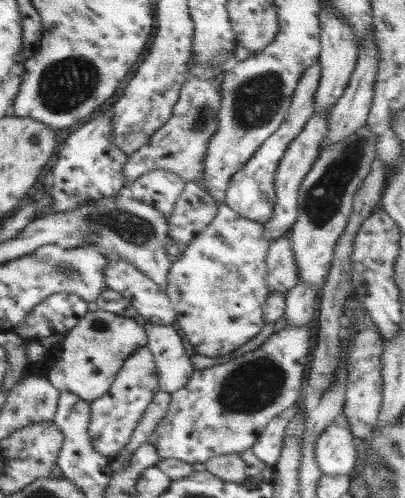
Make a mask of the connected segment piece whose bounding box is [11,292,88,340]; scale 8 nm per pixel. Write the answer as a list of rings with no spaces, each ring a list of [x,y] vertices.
[[[58,292],[58,294],[44,298],[38,306],[34,306],[32,312],[28,314],[26,322],[20,326],[14,326],[11,330],[24,340],[42,340],[42,338],[52,336],[53,333],[66,333],[86,312],[88,312],[88,302],[80,296],[74,293]]]

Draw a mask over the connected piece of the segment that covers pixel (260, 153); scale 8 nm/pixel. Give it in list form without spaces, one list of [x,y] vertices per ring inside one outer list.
[[[316,60],[312,66],[302,73],[298,86],[292,93],[291,105],[288,113],[286,113],[287,117],[280,123],[275,133],[262,142],[262,146],[252,154],[252,158],[242,166],[242,169],[230,177],[224,203],[232,210],[240,213],[240,215],[262,224],[266,224],[275,215],[276,189],[274,189],[274,174],[276,174],[286,148],[298,136],[298,133],[302,132],[304,125],[310,120],[314,112],[314,96],[320,82],[320,70],[322,70],[322,67]]]

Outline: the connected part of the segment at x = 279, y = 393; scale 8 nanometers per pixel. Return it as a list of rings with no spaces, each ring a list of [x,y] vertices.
[[[311,324],[285,325],[266,338],[260,346],[232,358],[229,362],[212,366],[205,370],[195,370],[188,383],[171,395],[166,416],[158,424],[148,442],[156,447],[161,459],[176,458],[190,463],[203,463],[216,455],[240,453],[256,443],[260,434],[276,415],[287,414],[297,406],[301,398],[300,386],[304,382],[305,368],[310,365],[309,353]]]

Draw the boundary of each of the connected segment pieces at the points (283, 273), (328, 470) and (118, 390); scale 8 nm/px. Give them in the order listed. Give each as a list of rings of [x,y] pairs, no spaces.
[[[280,235],[269,244],[266,254],[266,265],[268,265],[268,276],[266,283],[270,293],[276,291],[288,292],[298,280],[298,265],[296,265],[294,249],[290,245],[288,235]]]
[[[344,413],[322,432],[314,453],[322,474],[351,475],[356,466],[358,452],[354,445],[354,434]]]
[[[147,346],[138,347],[124,362],[108,392],[89,403],[90,421],[88,435],[94,450],[102,456],[111,456],[124,448],[140,422],[144,410],[161,391],[157,382],[154,355]]]

